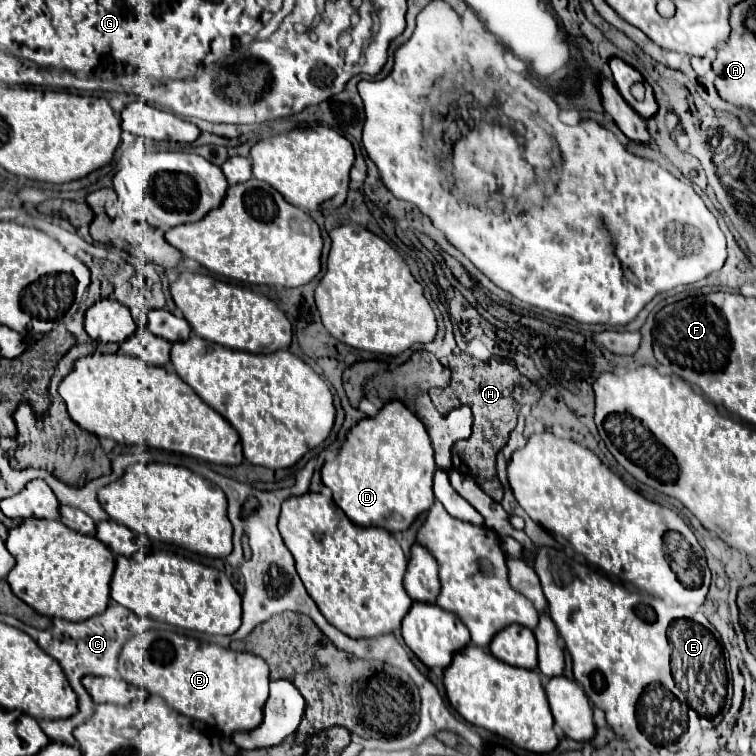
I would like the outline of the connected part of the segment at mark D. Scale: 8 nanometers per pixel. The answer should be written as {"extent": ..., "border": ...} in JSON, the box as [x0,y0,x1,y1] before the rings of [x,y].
{"extent":[321,400,437,532],"border":[[[391,400],[375,416],[359,420],[347,432],[347,438],[335,460],[327,462],[321,468],[321,480],[327,488],[331,488],[335,504],[349,516],[349,520],[353,520],[353,524],[399,532],[407,530],[415,522],[415,518],[433,504],[435,496],[431,484],[435,470],[437,466],[433,462],[433,448],[425,426],[417,416],[413,416],[413,412],[409,412],[409,408],[405,408],[405,404]]]}

